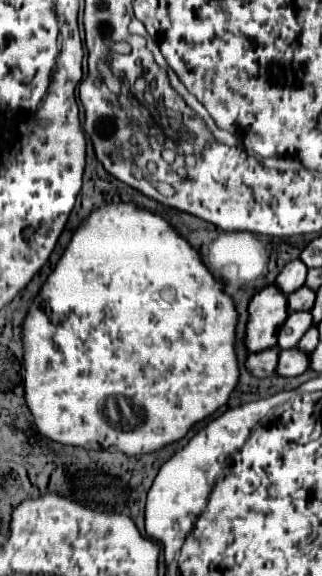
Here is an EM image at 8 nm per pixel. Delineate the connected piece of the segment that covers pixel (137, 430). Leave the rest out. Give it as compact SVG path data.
M109 205L93 211L75 231L69 247L59 259L55 271L43 285L43 291L31 307L23 323L25 341L25 399L35 417L35 425L41 435L85 449L117 449L127 455L143 455L161 449L167 443L185 437L191 425L213 415L227 403L239 379L239 367L235 357L235 325L237 309L223 287L213 279L209 269L201 263L199 253L159 215L141 211L133 205Z

